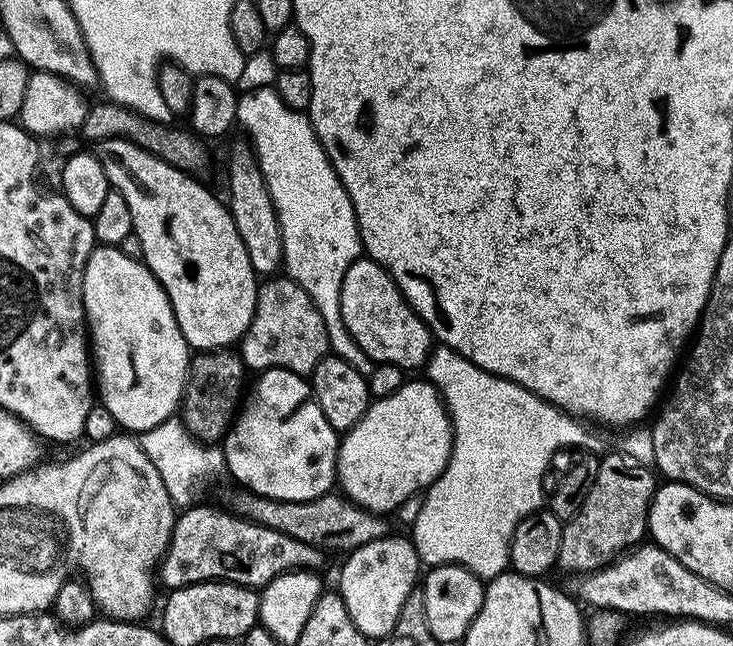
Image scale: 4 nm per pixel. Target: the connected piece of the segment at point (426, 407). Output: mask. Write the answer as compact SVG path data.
M408 378L394 394L373 399L360 421L343 433L336 450L338 488L349 500L366 510L389 514L399 504L406 503L416 491L419 493L429 488L446 470L451 453L452 420L439 390L426 378Z

